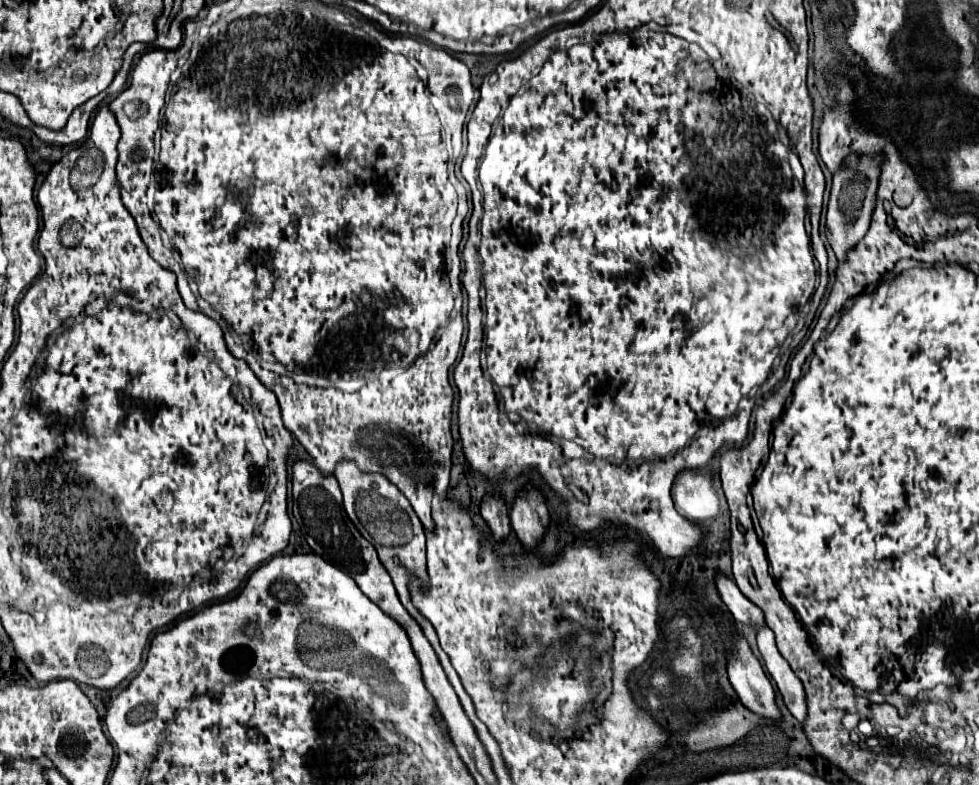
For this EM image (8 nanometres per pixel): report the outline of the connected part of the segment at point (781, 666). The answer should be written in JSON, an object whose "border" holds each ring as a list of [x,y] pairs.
{"border":[[[756,628],[756,630],[758,630],[758,650],[764,658],[766,670],[774,678],[792,716],[798,722],[804,722],[808,714],[808,702],[806,702],[806,692],[804,692],[802,682],[794,676],[786,660],[782,660],[782,654],[778,652],[776,642],[774,642],[774,632],[770,632],[770,628]]]}

